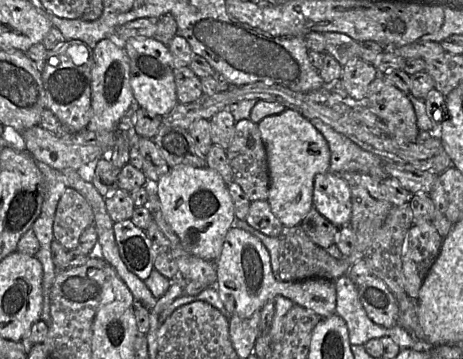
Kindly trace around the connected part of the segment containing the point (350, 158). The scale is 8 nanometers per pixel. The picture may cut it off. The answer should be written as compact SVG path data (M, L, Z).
M311 119L313 126L324 136L330 149L330 171L333 173L358 172L374 179L389 177L383 159L362 149L345 135L335 131L321 119Z

